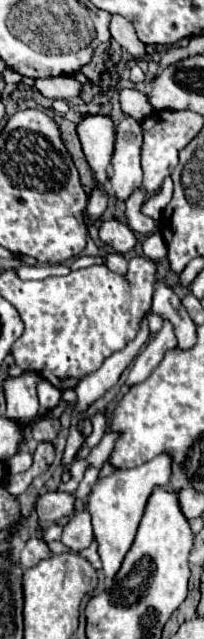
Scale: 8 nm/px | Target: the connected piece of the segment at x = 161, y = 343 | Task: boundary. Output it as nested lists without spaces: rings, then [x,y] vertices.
[[[169,321],[163,323],[163,329],[149,341],[149,345],[145,347],[143,353],[137,355],[135,363],[133,363],[133,369],[127,377],[127,385],[137,385],[141,381],[145,381],[151,371],[161,363],[163,355],[173,349],[177,343],[175,343],[175,333],[173,333],[173,325]]]

